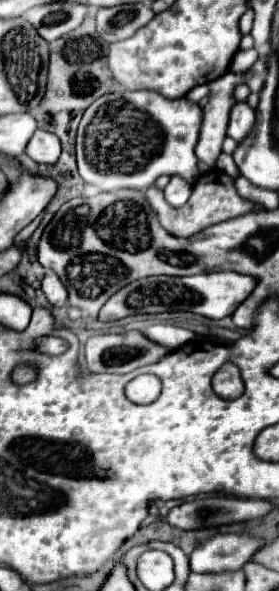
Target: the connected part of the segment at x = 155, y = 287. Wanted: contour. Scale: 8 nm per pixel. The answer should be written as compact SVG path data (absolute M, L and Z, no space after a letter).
M205 272L197 276L185 276L185 278L147 276L115 292L111 300L103 304L101 312L105 312L105 322L119 320L131 314L157 314L157 312L175 312L175 310L187 310L211 320L221 320L235 312L235 308L251 294L253 286L255 280L251 280L251 276L243 276L237 272Z

